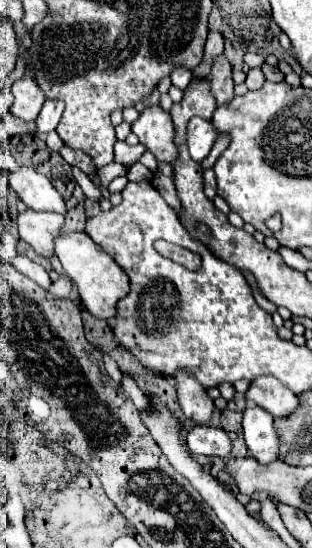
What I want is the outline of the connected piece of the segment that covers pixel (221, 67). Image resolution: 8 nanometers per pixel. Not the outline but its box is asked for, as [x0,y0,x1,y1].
[210,56,234,104]

